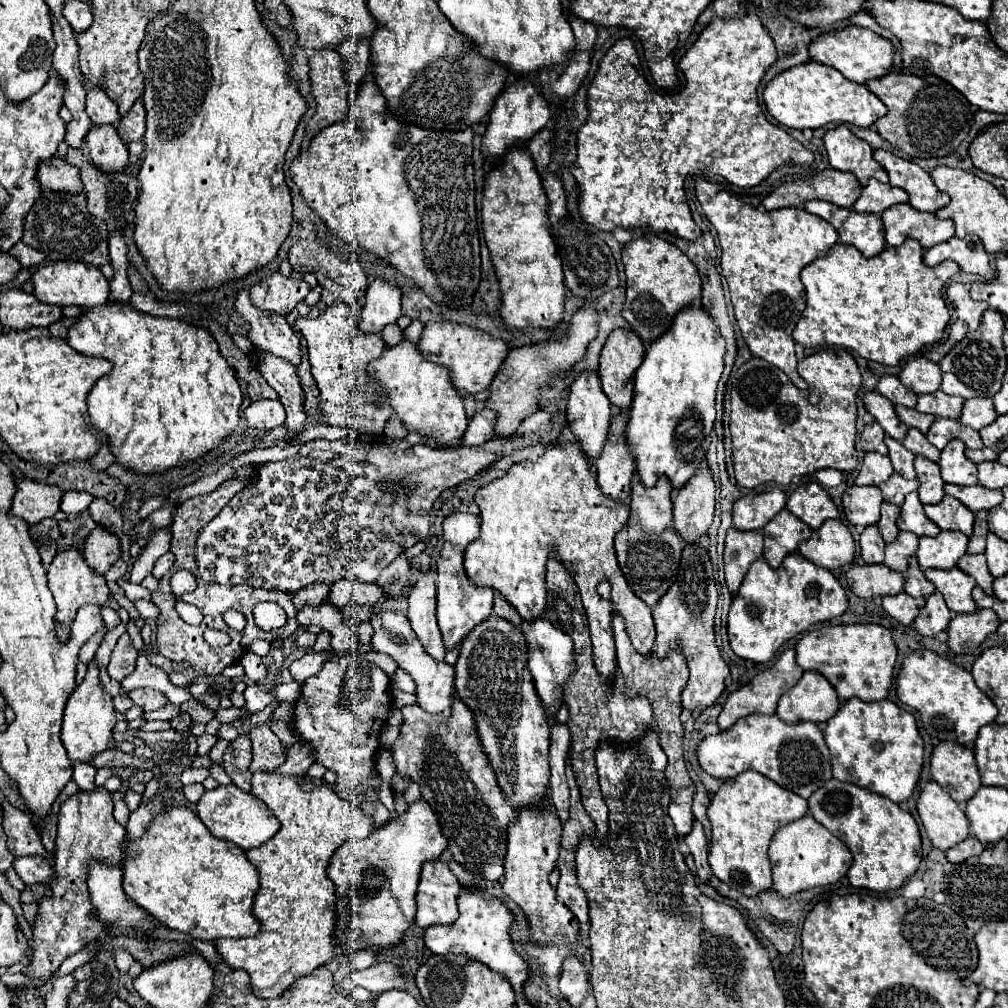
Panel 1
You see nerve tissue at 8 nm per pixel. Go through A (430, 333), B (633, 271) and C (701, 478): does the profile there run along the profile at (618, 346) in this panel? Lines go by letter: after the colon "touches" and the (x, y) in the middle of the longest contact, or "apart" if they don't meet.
A: apart
B: touches (638, 337)
C: apart

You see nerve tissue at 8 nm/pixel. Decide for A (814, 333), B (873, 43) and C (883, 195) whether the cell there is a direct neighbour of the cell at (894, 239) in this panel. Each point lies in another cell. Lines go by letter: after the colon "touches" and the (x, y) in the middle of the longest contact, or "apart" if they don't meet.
A: touches (904, 241)
B: apart
C: touches (894, 205)

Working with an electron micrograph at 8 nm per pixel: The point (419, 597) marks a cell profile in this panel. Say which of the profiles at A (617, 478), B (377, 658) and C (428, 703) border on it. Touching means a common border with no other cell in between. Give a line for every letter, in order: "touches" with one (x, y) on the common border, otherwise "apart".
A: apart
B: apart
C: touches (420, 641)

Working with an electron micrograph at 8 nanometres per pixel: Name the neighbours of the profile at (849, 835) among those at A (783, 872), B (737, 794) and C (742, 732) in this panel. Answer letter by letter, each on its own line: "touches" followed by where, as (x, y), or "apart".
A: touches (837, 839)
B: touches (807, 805)
C: touches (820, 787)

